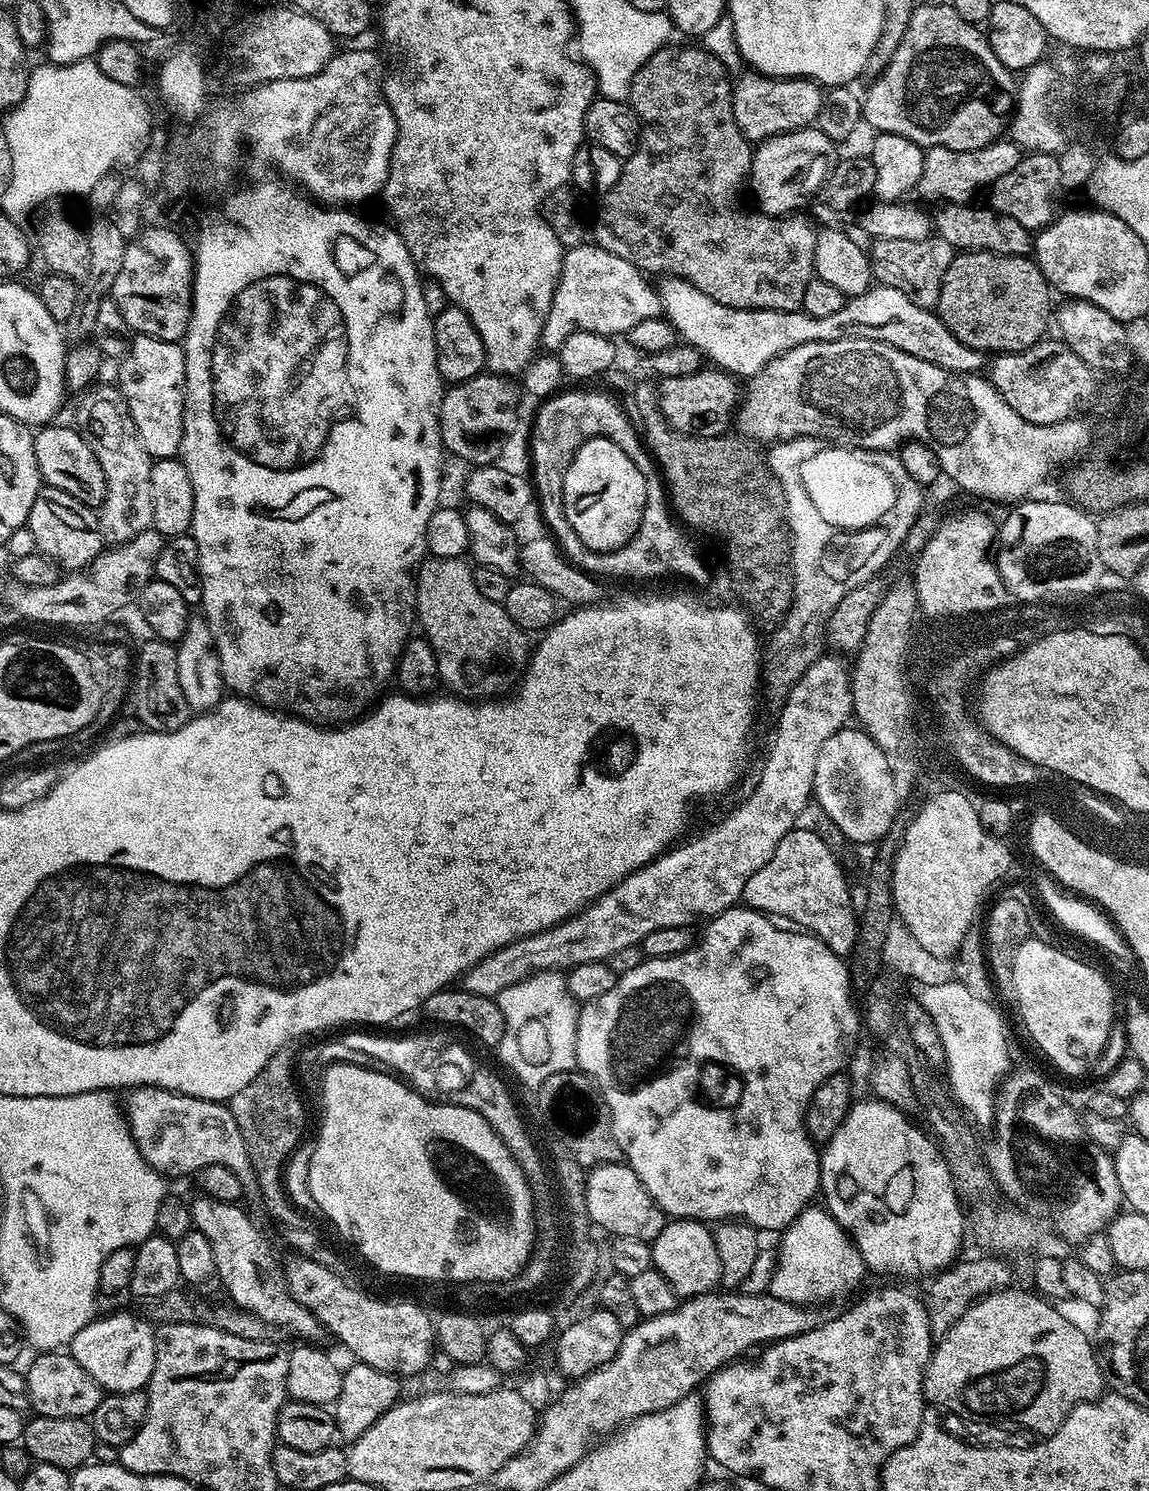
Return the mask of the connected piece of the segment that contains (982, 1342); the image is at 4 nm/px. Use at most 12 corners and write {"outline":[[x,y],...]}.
{"outline":[[1019,1287],[935,1341],[924,1399],[1047,1438],[1105,1395],[1088,1336]]}

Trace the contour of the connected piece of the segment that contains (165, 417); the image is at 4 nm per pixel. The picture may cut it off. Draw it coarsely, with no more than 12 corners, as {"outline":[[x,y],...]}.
{"outline":[[131,337],[118,387],[156,460],[184,433],[184,349]]}

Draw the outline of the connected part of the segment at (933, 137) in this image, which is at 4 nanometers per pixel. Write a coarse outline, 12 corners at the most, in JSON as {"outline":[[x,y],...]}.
{"outline":[[917,3],[863,123],[925,150],[1005,135],[1018,80],[951,3]]}

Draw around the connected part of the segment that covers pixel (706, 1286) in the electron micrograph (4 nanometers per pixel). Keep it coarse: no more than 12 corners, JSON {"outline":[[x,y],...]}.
{"outline":[[672,1218],[650,1243],[677,1297],[717,1291],[718,1246],[705,1221]]}

